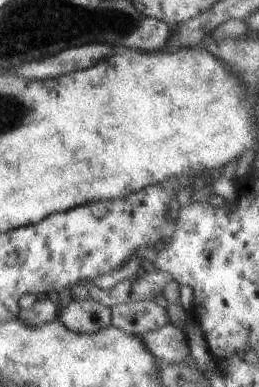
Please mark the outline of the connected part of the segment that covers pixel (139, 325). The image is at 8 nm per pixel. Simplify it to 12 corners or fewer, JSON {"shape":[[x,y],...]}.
{"shape":[[154,300],[109,308],[111,326],[137,337],[170,321]]}

